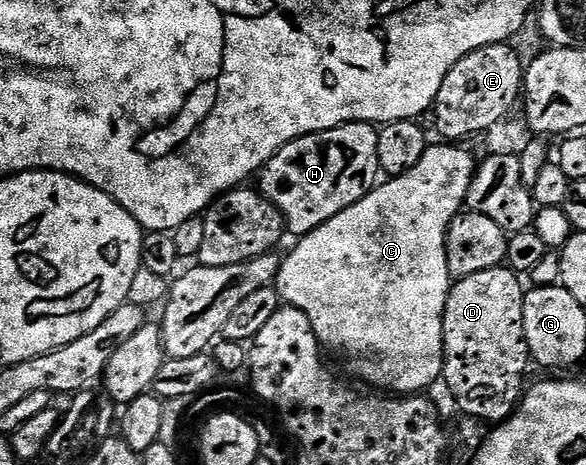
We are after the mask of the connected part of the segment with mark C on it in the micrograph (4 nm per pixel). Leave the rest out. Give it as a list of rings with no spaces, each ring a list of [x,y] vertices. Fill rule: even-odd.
[[[454,142],[437,143],[438,144],[431,143],[429,147],[427,147],[424,158],[420,158],[420,162],[416,162],[416,166],[412,166],[412,170],[408,170],[399,176],[389,177],[389,179],[385,181],[387,184],[385,184],[385,182],[379,183],[372,189],[372,191],[369,192],[368,195],[366,195],[364,198],[360,198],[360,202],[356,202],[352,206],[348,206],[348,210],[344,210],[340,214],[336,214],[336,218],[328,218],[328,222],[324,222],[319,228],[309,232],[307,236],[301,237],[301,239],[297,241],[298,245],[296,245],[290,253],[285,253],[285,255],[282,256],[282,265],[278,271],[278,278],[276,281],[279,297],[281,297],[281,299],[285,301],[289,307],[299,308],[299,310],[301,310],[301,312],[308,318],[308,322],[312,322],[312,330],[316,334],[318,343],[322,345],[323,349],[330,351],[331,348],[332,351],[339,352],[339,354],[342,356],[347,356],[347,358],[350,359],[351,366],[354,367],[355,374],[358,375],[360,379],[367,380],[368,383],[375,384],[375,386],[378,387],[375,389],[385,390],[390,394],[425,393],[427,391],[426,387],[428,387],[434,379],[437,381],[442,375],[442,365],[444,363],[444,353],[442,351],[442,327],[444,326],[444,310],[446,309],[446,299],[448,298],[448,294],[450,293],[450,289],[452,287],[452,277],[450,271],[448,270],[448,254],[446,253],[446,235],[448,234],[448,230],[450,229],[450,224],[452,221],[456,219],[463,211],[464,205],[466,203],[466,195],[472,186],[472,178],[474,177],[474,170],[476,167],[476,159],[474,160],[473,154],[470,153],[468,149],[462,148],[466,146],[459,146]]]

